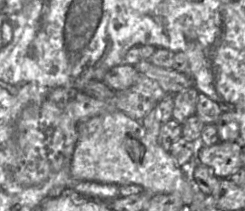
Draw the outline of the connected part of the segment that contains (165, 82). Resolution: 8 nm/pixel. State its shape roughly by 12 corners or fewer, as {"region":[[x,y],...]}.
{"region":[[140,60],[134,68],[171,95],[194,86],[194,79]]}

